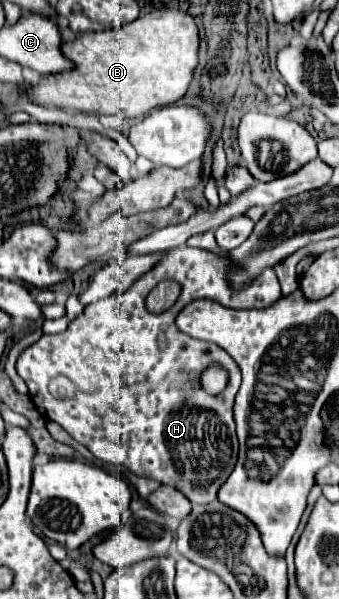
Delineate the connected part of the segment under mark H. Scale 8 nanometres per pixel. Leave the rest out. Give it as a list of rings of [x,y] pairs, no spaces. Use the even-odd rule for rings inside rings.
[[[175,248],[171,250],[149,274],[141,276],[125,294],[109,296],[95,304],[89,304],[85,312],[75,318],[69,328],[61,334],[49,336],[43,334],[31,348],[25,348],[17,358],[17,374],[25,380],[31,400],[35,402],[37,410],[43,418],[57,422],[71,438],[81,442],[89,452],[109,464],[125,466],[137,476],[153,478],[161,484],[169,484],[181,490],[191,502],[209,504],[217,498],[217,490],[229,478],[237,462],[237,434],[233,422],[233,400],[241,386],[241,370],[235,360],[223,352],[217,344],[195,340],[179,328],[175,328],[175,316],[179,308],[187,302],[197,298],[211,298],[227,308],[267,308],[281,298],[281,286],[273,270],[263,272],[255,282],[251,282],[243,290],[233,290],[225,276],[231,272],[231,262],[223,260],[207,250],[199,248]],[[161,280],[175,280],[181,284],[181,294],[177,302],[161,312],[153,314],[145,308],[147,294],[161,282]],[[211,360],[219,360],[229,372],[231,382],[221,396],[203,396],[203,388],[199,388],[197,376],[207,368],[205,364]],[[67,378],[75,384],[75,394],[71,398],[61,398],[51,394],[49,380]]]

